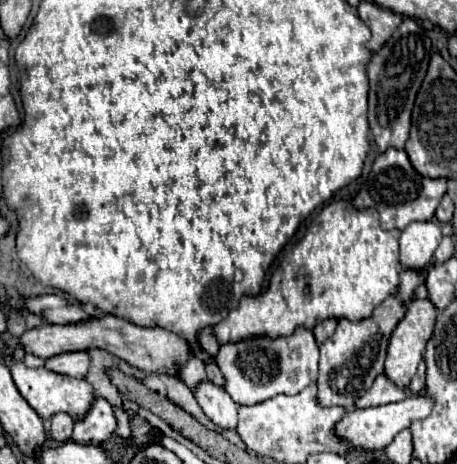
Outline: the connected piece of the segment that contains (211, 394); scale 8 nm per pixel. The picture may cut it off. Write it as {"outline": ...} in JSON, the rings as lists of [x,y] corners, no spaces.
{"outline":[[[211,381],[199,383],[195,391],[195,399],[201,405],[203,413],[221,429],[237,427],[237,409],[239,405],[229,397],[229,393]]]}

